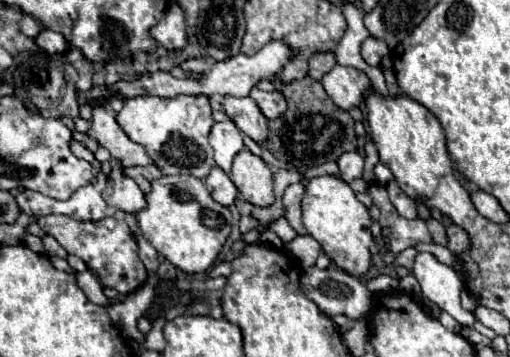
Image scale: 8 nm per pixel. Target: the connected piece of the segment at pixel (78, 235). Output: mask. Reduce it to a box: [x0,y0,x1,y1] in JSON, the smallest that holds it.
[38,216,146,294]

